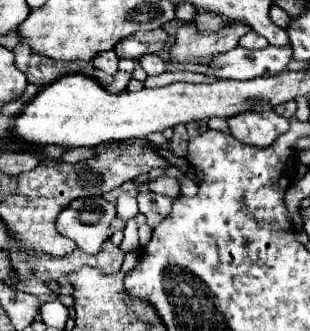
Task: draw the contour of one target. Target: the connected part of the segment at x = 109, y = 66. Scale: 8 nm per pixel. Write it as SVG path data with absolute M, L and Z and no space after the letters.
M109 50L109 52L99 52L99 54L93 58L93 66L99 68L99 70L103 70L103 72L107 72L107 74L115 74L115 72L117 72L117 62L119 62L119 58L115 56L113 50Z

